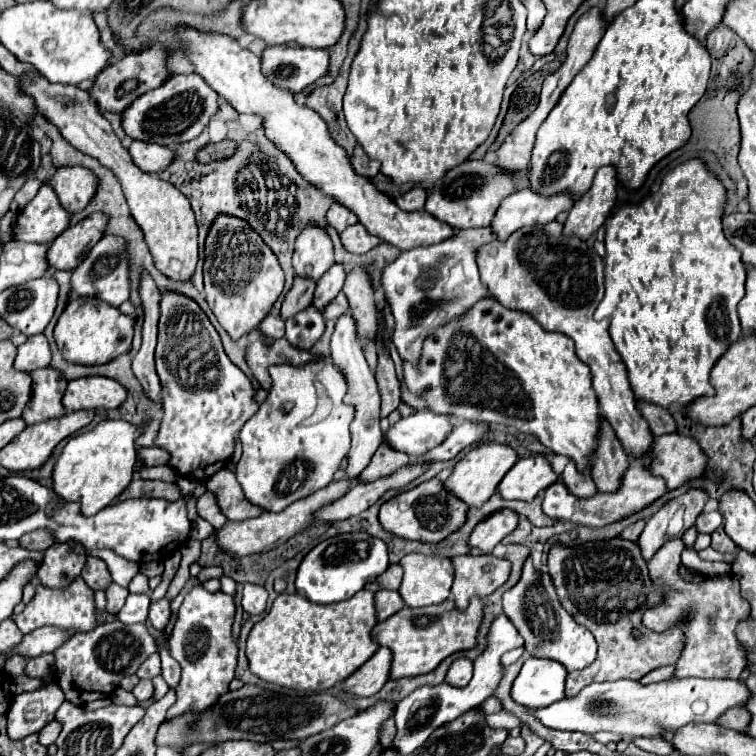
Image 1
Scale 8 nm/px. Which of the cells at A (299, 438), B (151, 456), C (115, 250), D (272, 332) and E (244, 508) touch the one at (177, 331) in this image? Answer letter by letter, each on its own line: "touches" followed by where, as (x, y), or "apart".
A: touches (247, 419)
B: touches (166, 451)
C: apart
D: apart
E: touches (214, 472)

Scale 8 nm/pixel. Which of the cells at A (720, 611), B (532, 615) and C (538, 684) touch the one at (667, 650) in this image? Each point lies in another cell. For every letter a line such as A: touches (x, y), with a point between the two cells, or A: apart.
A: touches (658, 604)
B: touches (575, 622)
C: touches (565, 685)

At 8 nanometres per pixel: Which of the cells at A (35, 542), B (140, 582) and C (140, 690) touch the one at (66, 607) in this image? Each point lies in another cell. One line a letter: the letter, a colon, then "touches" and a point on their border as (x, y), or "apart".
A: apart
B: apart
C: apart

